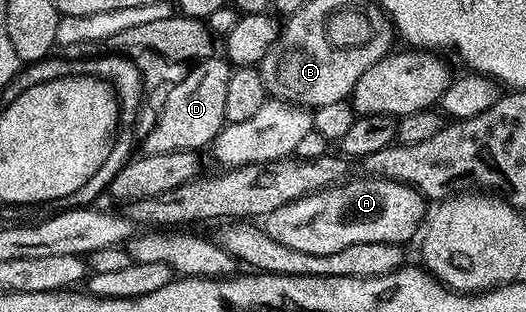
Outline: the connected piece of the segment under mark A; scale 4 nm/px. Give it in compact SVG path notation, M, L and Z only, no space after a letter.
M362 177L363 179L348 178L342 183L337 183L333 187L326 187L324 191L318 191L312 195L293 201L289 205L281 205L281 209L273 209L273 213L269 213L261 223L263 231L269 237L273 237L273 241L277 241L277 245L289 245L289 249L297 249L297 253L313 253L314 255L324 255L325 253L337 253L341 249L349 249L349 245L377 245L378 243L398 243L406 244L406 239L416 238L417 232L420 230L421 224L425 219L425 200L414 187L407 187L403 183L397 183L391 179L373 179L370 177Z

